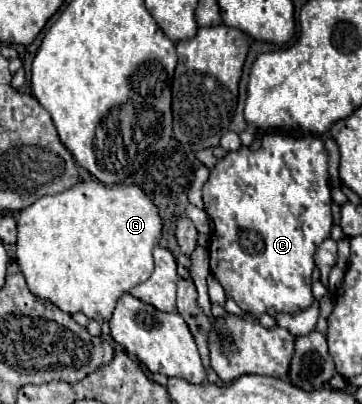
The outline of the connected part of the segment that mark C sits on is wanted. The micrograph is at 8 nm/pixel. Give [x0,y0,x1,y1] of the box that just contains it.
[204,132,333,317]

